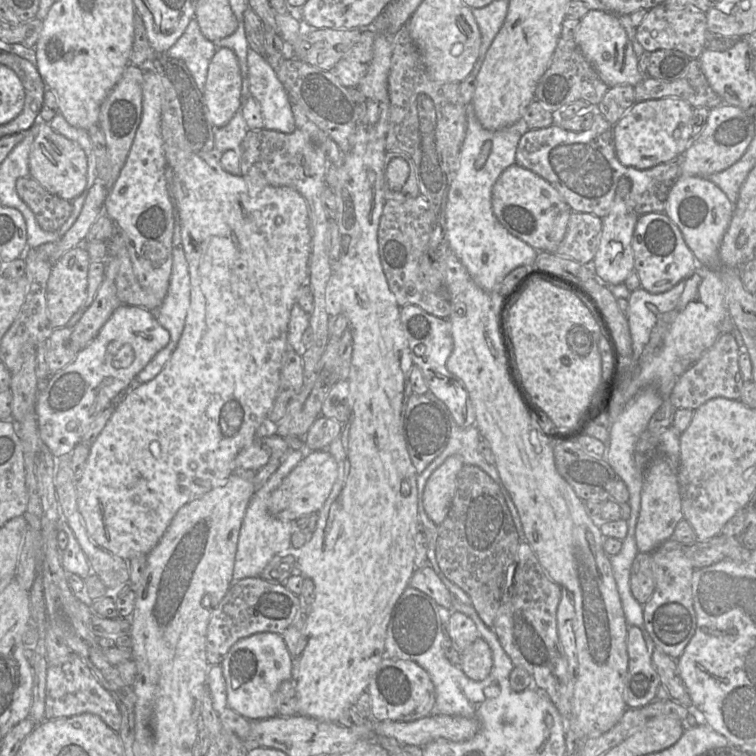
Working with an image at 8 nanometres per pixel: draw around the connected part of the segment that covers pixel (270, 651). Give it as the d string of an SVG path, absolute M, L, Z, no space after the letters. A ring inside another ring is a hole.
M261 632L238 640L220 663L228 708L250 721L277 716L274 694L282 682L291 680L292 660L282 635L278 633Z

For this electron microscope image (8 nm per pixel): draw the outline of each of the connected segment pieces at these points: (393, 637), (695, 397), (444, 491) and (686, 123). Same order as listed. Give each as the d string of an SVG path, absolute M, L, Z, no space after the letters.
M408 586L398 599L385 639L384 659L396 659L397 652L409 653L409 650L427 650L442 634L442 620L439 615L442 608L434 599L416 588Z
M721 334L715 343L677 379L669 402L676 409L696 410L716 397L738 400L744 383L739 369L739 354L740 350L733 334Z
M452 455L428 478L423 491L423 507L428 517L441 525L448 515L456 491L457 475L464 466L460 456Z
M665 97L635 104L613 126L618 160L639 170L680 158L693 141L691 119L693 107L681 98Z

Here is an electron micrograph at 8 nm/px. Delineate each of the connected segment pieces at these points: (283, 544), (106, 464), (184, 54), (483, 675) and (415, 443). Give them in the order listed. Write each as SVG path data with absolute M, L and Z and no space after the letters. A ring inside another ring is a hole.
M289 448L277 470L263 486L255 490L240 528L233 569L233 581L248 577L258 577L274 557L289 555L288 549L292 546L291 536L292 532L295 531L295 521L282 521L272 517L268 512L267 504L272 491L281 484L290 471L305 457L307 451L313 450L293 450Z
M215 151L212 152L178 152L176 165L171 167L167 164L165 171L166 182L169 190L170 197L174 203L175 210L177 213L177 221L180 226L180 234L182 239L182 247L185 254L185 258L188 264L188 271L190 277L190 304L185 319L185 325L181 337L177 343L175 350L173 351L170 359L162 369L162 371L152 380L146 383L137 383L133 385L127 392L124 394L123 398L117 404L113 414L108 420L107 424L103 428L100 435L90 446L90 453L86 461L84 470L80 478L77 480L76 491L77 491L77 502L79 512L83 517L84 524L88 530L91 538L104 550L108 551L112 555L120 556L126 561L129 561L132 557L136 555L147 555L160 541L165 531L169 527L173 517L177 511L188 502L204 495L213 488L221 486L226 483L229 476L236 471L235 458L237 454L245 446L250 444L256 438L256 431L259 426L264 422L267 417L269 410L271 409L276 394L278 391L279 380L280 380L280 368L282 364L282 359L285 352L288 350L287 342L287 332L288 332L288 323L290 319L291 309L294 304L296 304L296 295L298 290L307 283L309 276L309 260L312 249L312 233L310 228L309 220L309 207L305 198L295 189L290 187L274 187L269 185L251 185L242 175L231 175L226 172L220 165L219 154Z
M193 17L180 38L164 54L181 59L193 76L197 87L203 92L208 66L217 52L216 47L212 41L203 36L196 17Z
M477 638L462 651L460 669L470 679L474 681L486 679L490 675L492 667L492 652L484 639Z
M430 391L426 394L411 394L403 414L402 431L411 461L420 474L448 444L451 432L450 412Z

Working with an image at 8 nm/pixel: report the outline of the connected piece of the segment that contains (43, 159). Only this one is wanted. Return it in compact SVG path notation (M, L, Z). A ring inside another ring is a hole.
M38 119L36 127L38 134L29 154L30 176L52 194L73 201L82 194L87 184L88 162L86 154L77 142L56 132L48 122Z

